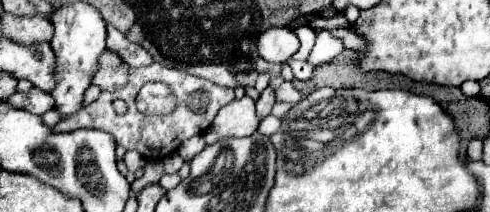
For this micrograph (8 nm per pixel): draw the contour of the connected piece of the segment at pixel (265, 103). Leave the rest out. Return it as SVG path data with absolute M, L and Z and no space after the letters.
M268 86L268 88L260 94L260 98L258 98L258 102L256 102L256 108L258 108L260 118L268 116L270 110L272 110L272 106L274 106L274 88Z

